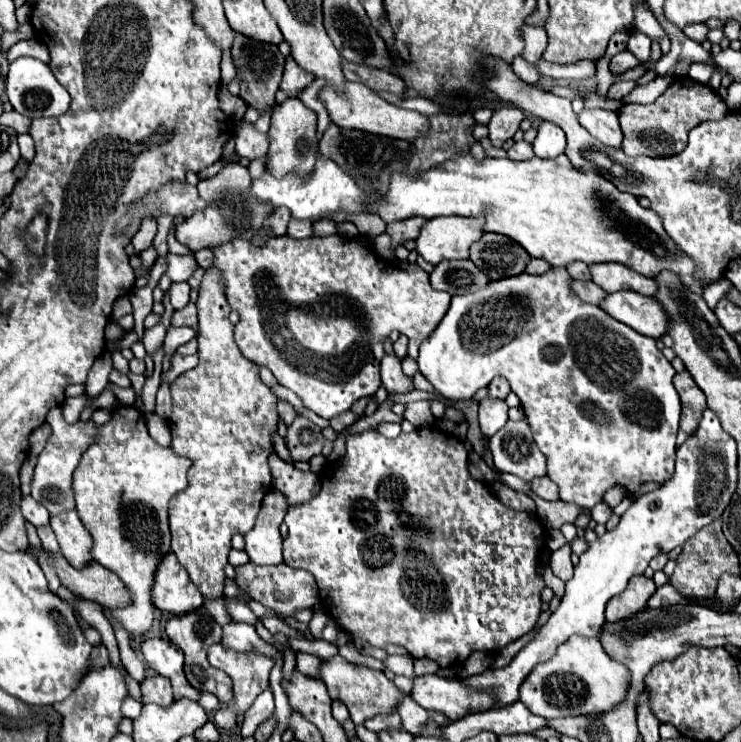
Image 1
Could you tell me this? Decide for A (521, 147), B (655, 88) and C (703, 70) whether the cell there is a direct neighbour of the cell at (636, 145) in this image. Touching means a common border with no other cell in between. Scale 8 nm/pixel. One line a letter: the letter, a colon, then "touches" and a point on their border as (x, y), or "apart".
A: apart
B: touches (655, 99)
C: touches (696, 80)

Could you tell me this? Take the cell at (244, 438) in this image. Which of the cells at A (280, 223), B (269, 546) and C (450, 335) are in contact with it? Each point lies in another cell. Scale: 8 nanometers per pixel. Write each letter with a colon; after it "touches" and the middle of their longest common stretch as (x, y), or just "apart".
A: apart
B: touches (258, 512)
C: apart

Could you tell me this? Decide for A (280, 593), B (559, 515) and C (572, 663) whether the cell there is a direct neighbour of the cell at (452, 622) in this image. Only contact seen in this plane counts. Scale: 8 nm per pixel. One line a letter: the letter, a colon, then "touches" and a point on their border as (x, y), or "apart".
A: touches (307, 572)
B: touches (541, 522)
C: apart

